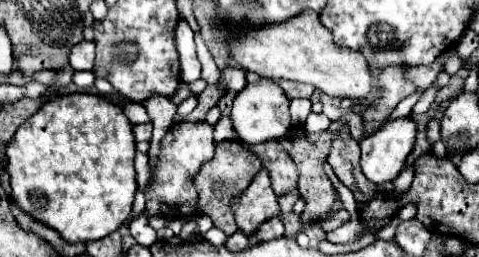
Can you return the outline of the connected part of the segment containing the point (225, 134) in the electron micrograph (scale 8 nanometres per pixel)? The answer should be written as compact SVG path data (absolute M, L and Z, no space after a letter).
M222 116L216 124L216 140L232 140L234 138L234 128L230 116Z

